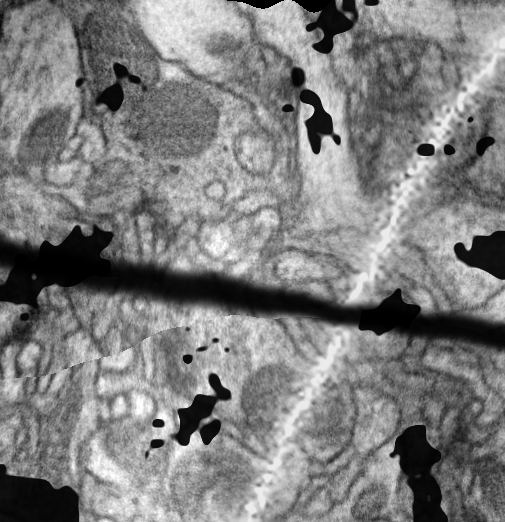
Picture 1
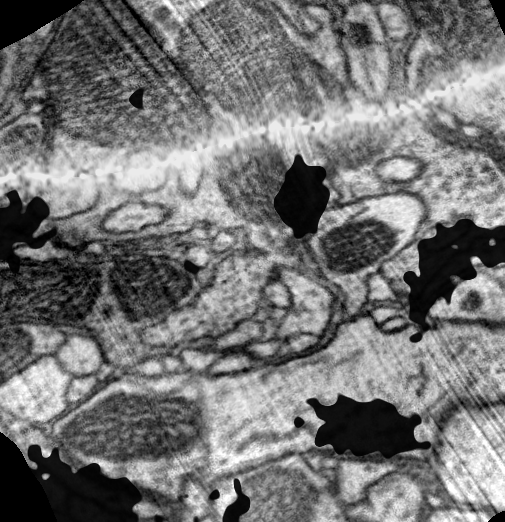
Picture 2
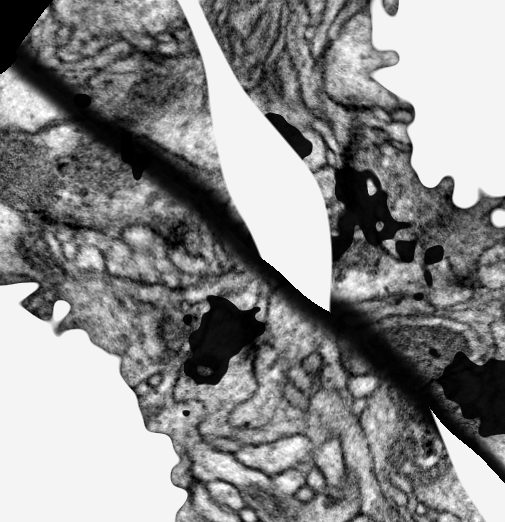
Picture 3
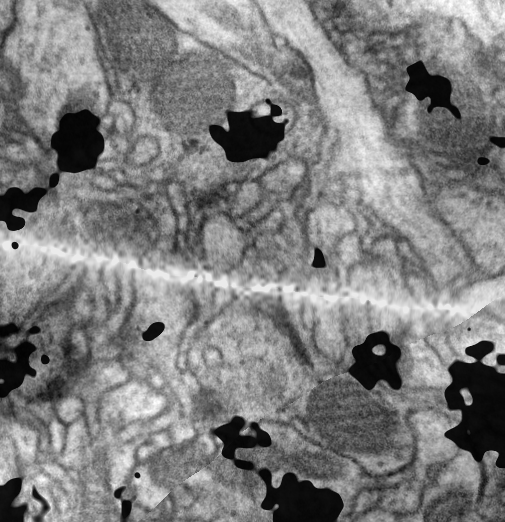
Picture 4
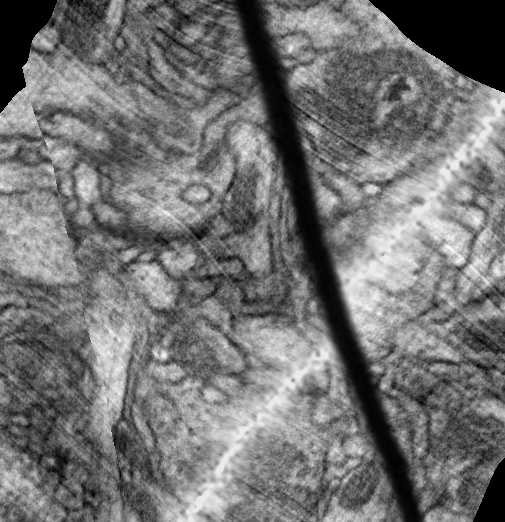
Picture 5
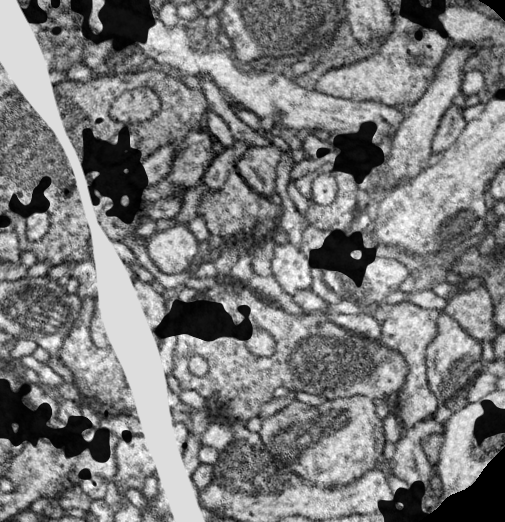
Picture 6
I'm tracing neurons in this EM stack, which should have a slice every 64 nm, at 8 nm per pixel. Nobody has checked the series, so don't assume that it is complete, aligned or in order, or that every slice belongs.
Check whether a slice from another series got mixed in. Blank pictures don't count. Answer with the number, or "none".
2

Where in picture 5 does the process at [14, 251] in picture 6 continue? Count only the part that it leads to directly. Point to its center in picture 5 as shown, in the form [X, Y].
[356, 446]

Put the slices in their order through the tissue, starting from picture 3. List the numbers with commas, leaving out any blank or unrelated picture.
3, 5, 1, 4, 6

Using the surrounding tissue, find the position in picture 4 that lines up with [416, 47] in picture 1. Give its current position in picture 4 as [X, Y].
[438, 30]

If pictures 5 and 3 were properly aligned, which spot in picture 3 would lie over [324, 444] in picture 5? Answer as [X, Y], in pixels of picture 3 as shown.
[101, 230]

